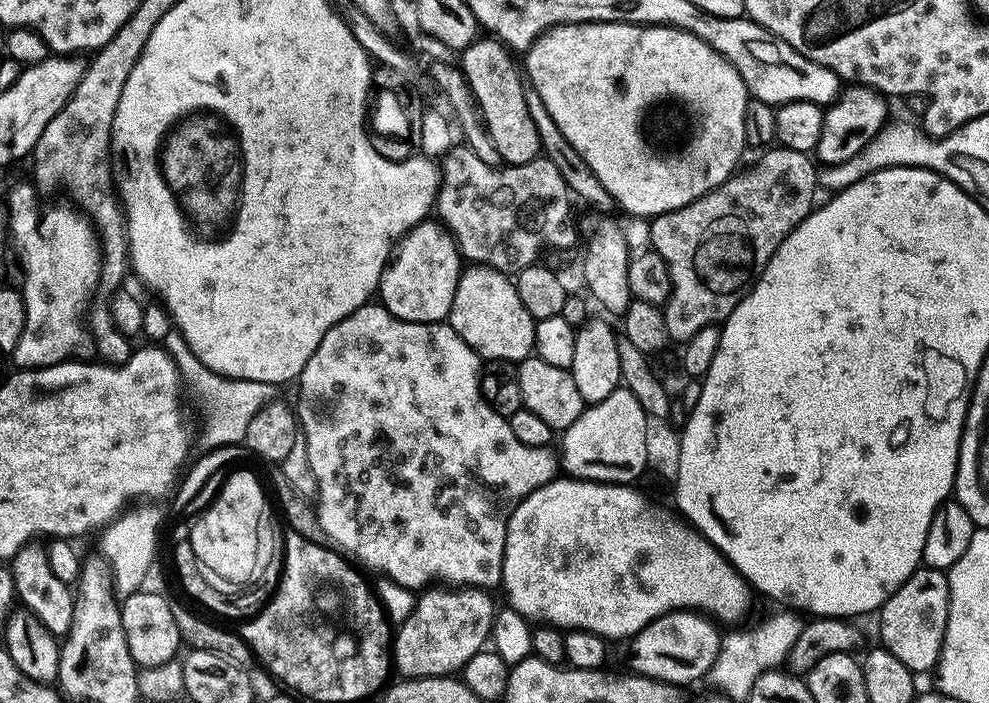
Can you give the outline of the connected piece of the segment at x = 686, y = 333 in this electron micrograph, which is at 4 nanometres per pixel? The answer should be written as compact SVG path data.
M772 146L761 151L759 156L760 161L753 168L737 171L702 198L678 210L651 217L649 224L652 225L648 228L648 236L652 239L650 248L660 255L662 262L666 262L672 283L672 295L662 306L669 341L687 342L706 326L723 325L738 301L752 289L774 250L782 246L782 242L812 213L817 203L818 164L807 151Z

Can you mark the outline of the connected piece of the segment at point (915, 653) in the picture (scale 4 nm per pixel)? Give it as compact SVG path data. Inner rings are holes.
M925 568L916 569L916 573L878 610L880 616L880 640L879 643L902 666L906 666L913 674L920 672L931 673L936 667L936 661L940 659L942 642L948 625L948 577L941 569Z

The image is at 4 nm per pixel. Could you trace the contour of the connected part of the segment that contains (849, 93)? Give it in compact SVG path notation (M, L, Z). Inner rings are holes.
M863 84L845 87L824 108L822 138L818 138L818 146L814 150L815 159L821 165L831 166L845 164L850 158L857 156L889 123L887 103L889 101L874 88L866 88Z

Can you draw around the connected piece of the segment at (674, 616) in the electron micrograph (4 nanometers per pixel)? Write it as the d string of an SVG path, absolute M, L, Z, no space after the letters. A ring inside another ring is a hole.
M695 610L668 612L631 637L632 653L628 656L631 671L638 676L677 686L703 681L714 666L714 658L718 658L721 639L721 625L711 616Z

